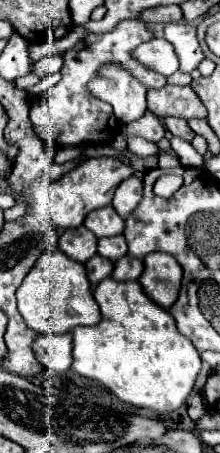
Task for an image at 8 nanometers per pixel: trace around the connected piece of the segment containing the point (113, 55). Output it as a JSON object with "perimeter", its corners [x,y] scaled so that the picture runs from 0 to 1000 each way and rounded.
{"perimeter":[[[564,44],[509,71],[418,75],[418,79],[382,84],[400,93],[355,93],[282,119],[282,128],[291,128],[282,177],[255,190],[236,190],[227,199],[191,203],[182,212],[136,212],[145,283],[155,283],[155,291],[173,283],[209,287],[209,305],[191,305],[191,313],[227,340],[255,340],[264,327],[364,322],[382,313],[445,313],[473,305],[500,309],[527,296],[545,274],[509,247],[509,234],[418,216],[391,199],[391,181],[418,177],[418,163],[436,163],[436,155],[455,155],[455,146],[473,146],[473,137],[545,137],[555,146],[582,146],[582,155],[600,155],[600,163],[618,163],[618,172],[636,172],[636,181],[655,181],[664,194],[736,194],[755,185],[755,168],[736,168],[718,159],[682,159],[627,132],[600,128],[609,106],[691,84],[700,84],[700,75],[673,66],[664,49]]]}

